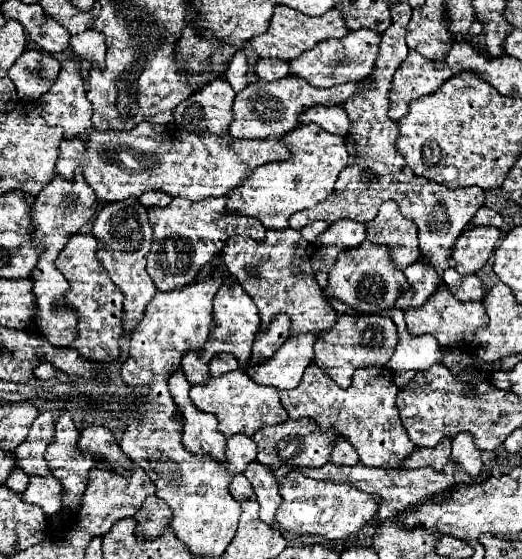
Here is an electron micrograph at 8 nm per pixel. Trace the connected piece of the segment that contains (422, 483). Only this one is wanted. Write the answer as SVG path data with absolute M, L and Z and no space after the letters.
M325 463L323 467L317 467L317 469L301 469L305 475L313 477L313 479L321 479L321 481L331 481L331 483L347 483L347 485L353 485L365 493L375 493L383 499L381 503L381 517L379 521L385 521L389 517L395 517L397 513L405 511L407 507L423 501L423 499L429 499L433 495L439 495L443 493L447 487L455 485L455 483L477 483L477 481L471 481L469 475L463 471L463 469L457 469L457 465L445 465L443 471L435 471L435 469L429 469L429 467L421 467L421 469L405 469L405 467L399 467L399 469L383 469L383 467L365 467L361 463L357 465L333 465L333 463Z

